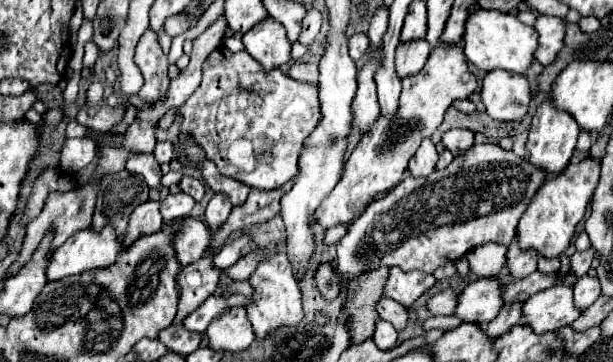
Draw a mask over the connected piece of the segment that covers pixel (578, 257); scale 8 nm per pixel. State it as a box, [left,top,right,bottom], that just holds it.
[571,247,597,277]

